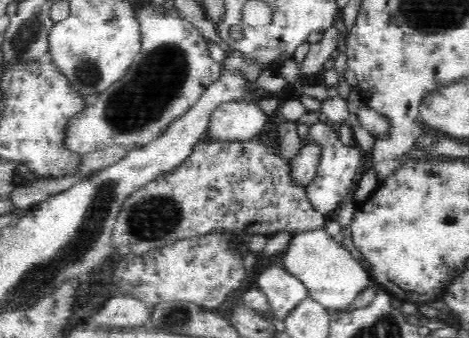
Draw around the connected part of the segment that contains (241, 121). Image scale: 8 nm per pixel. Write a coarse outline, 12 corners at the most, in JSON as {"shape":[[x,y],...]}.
{"shape":[[231,101],[211,113],[215,140],[248,140],[267,125],[259,104]]}

